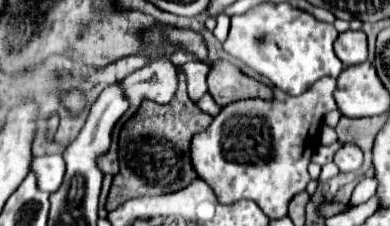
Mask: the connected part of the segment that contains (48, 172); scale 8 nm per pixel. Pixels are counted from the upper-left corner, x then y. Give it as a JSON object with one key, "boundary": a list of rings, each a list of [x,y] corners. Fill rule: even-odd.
{"boundary":[[[43,155],[31,161],[31,173],[37,177],[37,185],[41,191],[53,193],[63,183],[65,161],[61,155]]]}

